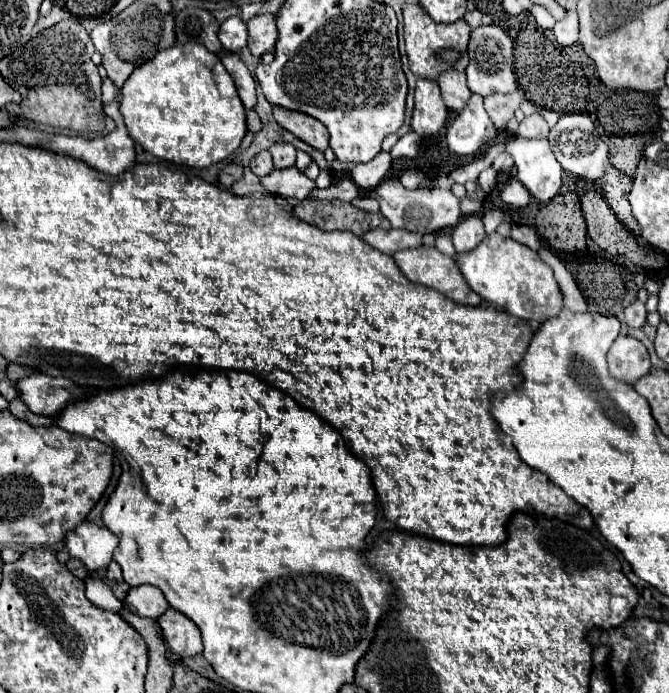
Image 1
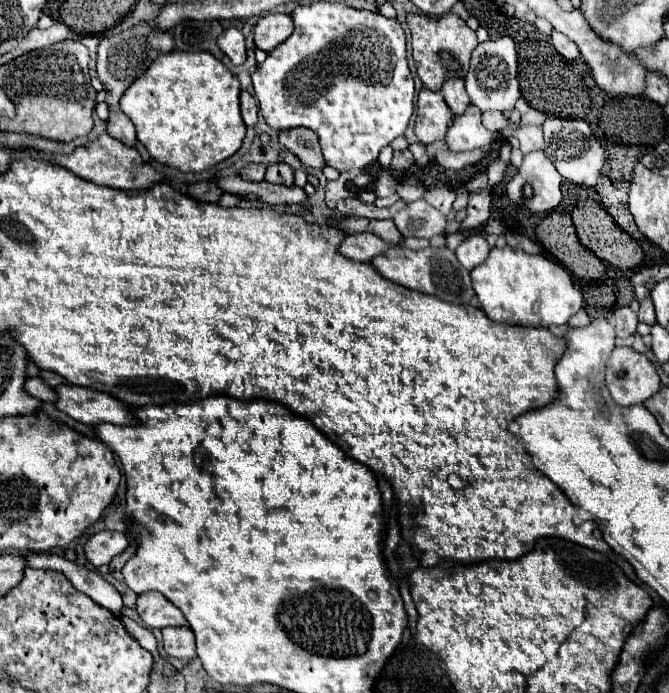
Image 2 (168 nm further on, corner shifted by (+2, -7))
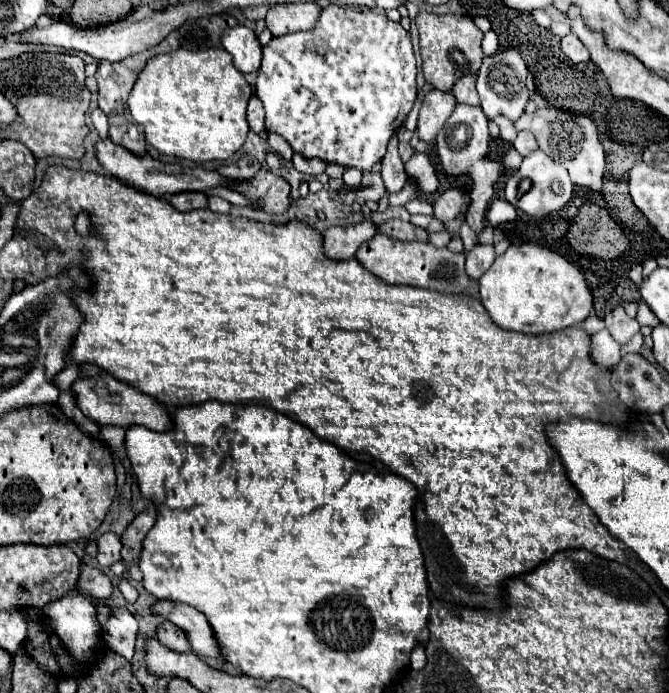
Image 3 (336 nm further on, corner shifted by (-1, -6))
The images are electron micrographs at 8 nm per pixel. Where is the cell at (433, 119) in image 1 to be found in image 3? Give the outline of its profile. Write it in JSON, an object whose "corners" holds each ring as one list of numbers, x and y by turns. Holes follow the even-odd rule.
{"corners":[[438,89,426,93,422,107,420,107,420,117,418,117,418,137,420,141,434,141,438,131,444,127,446,119,456,107,456,99,450,93,442,93]]}

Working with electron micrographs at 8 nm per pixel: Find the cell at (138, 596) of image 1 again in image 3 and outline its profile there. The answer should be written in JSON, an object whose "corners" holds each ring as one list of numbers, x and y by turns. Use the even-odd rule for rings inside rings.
{"corners":[[158,601,154,605,154,613,162,619,172,621,178,625,190,641,190,647,196,655,200,657,222,657,218,641,214,639,214,631,198,609,186,605,186,603,176,603,176,601]]}

